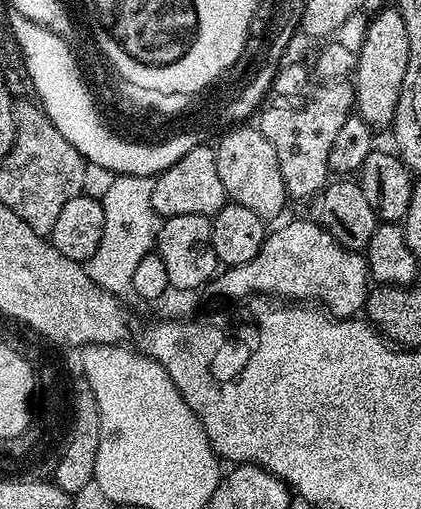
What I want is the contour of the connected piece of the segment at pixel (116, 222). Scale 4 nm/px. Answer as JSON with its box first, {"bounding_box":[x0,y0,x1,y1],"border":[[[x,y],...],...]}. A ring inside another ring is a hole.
{"bounding_box":[85,175,161,300],"border":[[[116,175],[113,185],[109,185],[109,193],[101,200],[105,209],[105,233],[101,233],[97,253],[87,259],[85,266],[94,283],[122,300],[134,296],[133,273],[141,259],[157,247],[161,217],[153,209],[154,184],[150,175]]]}

